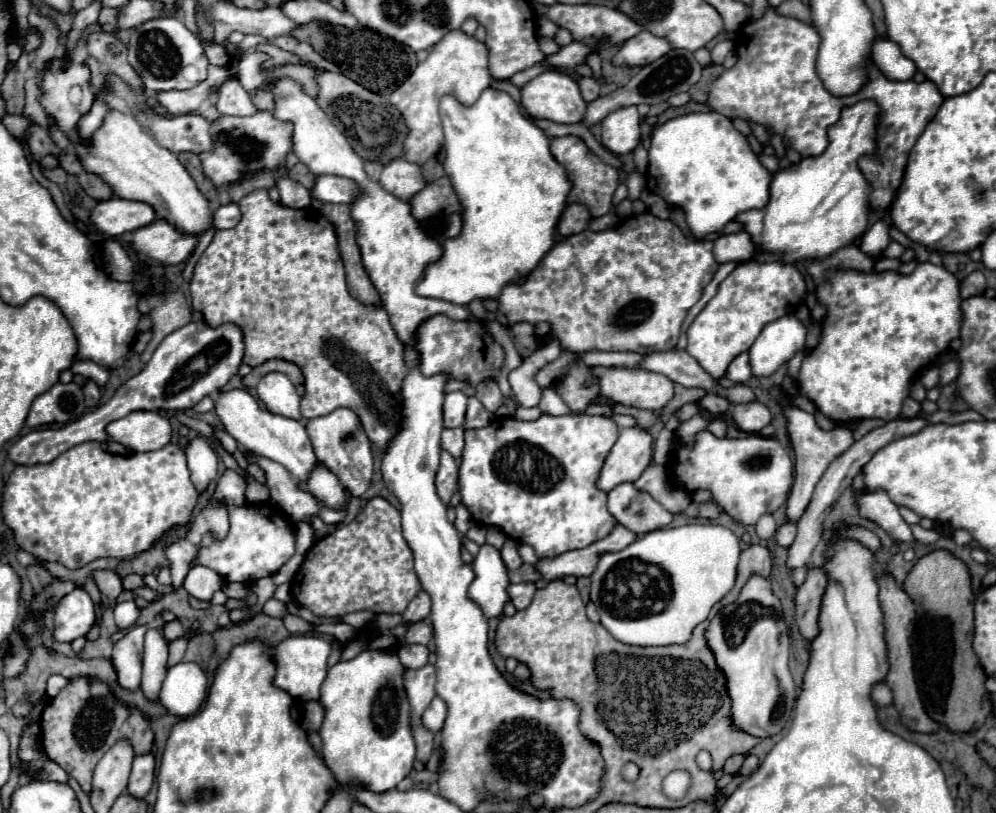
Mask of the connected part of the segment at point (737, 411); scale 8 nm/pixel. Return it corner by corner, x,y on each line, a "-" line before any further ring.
758,401
746,403
746,405
734,405
732,419
738,425
740,431
746,433
758,433
762,427
770,423
770,409

